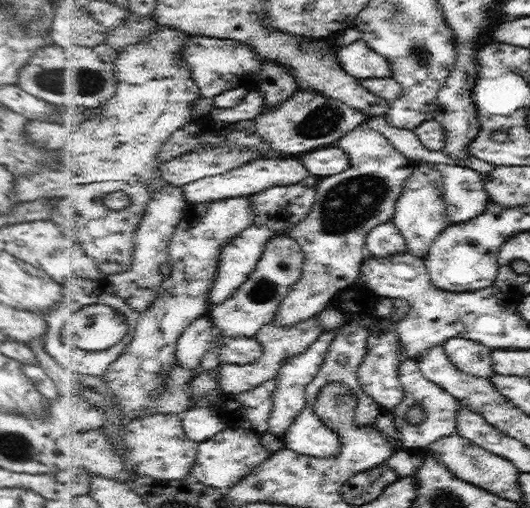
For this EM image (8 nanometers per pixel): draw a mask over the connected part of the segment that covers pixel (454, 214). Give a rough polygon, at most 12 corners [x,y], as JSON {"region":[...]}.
{"region":[[430,164],[446,177],[452,223],[472,221],[491,204],[480,171]]}

